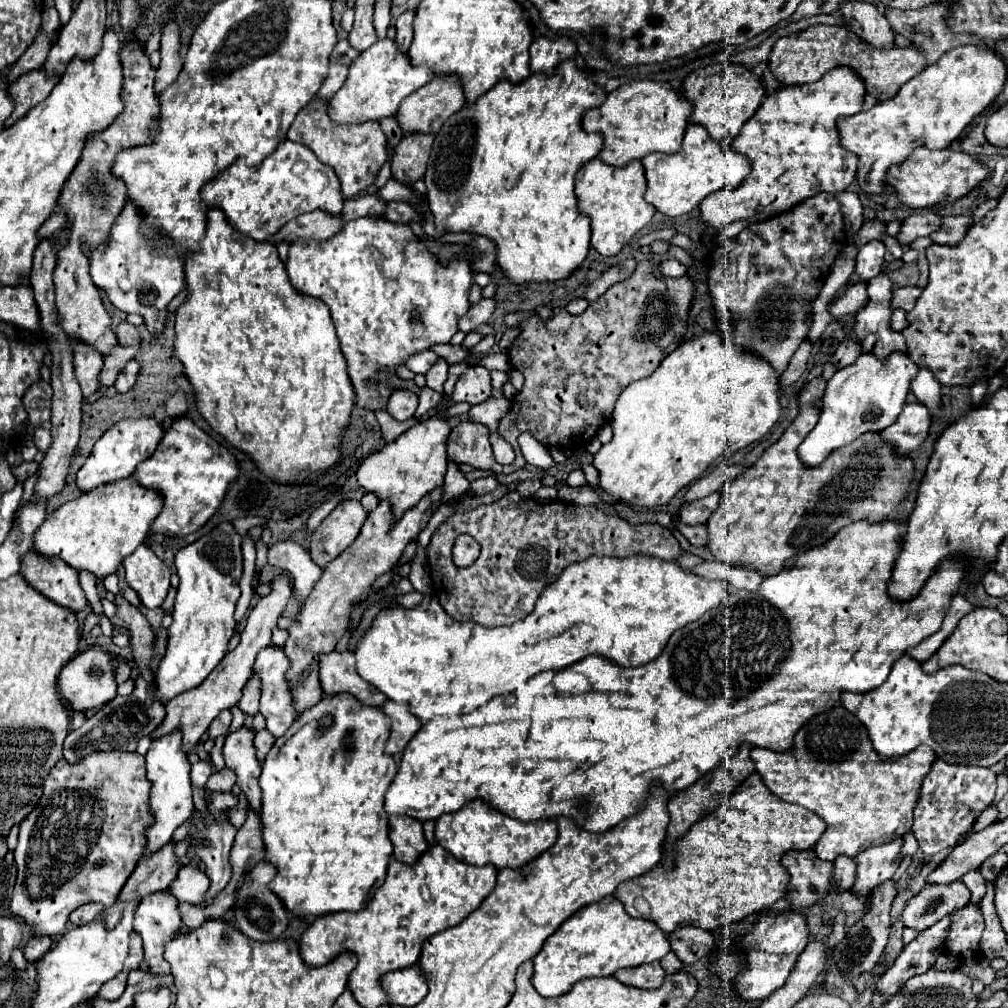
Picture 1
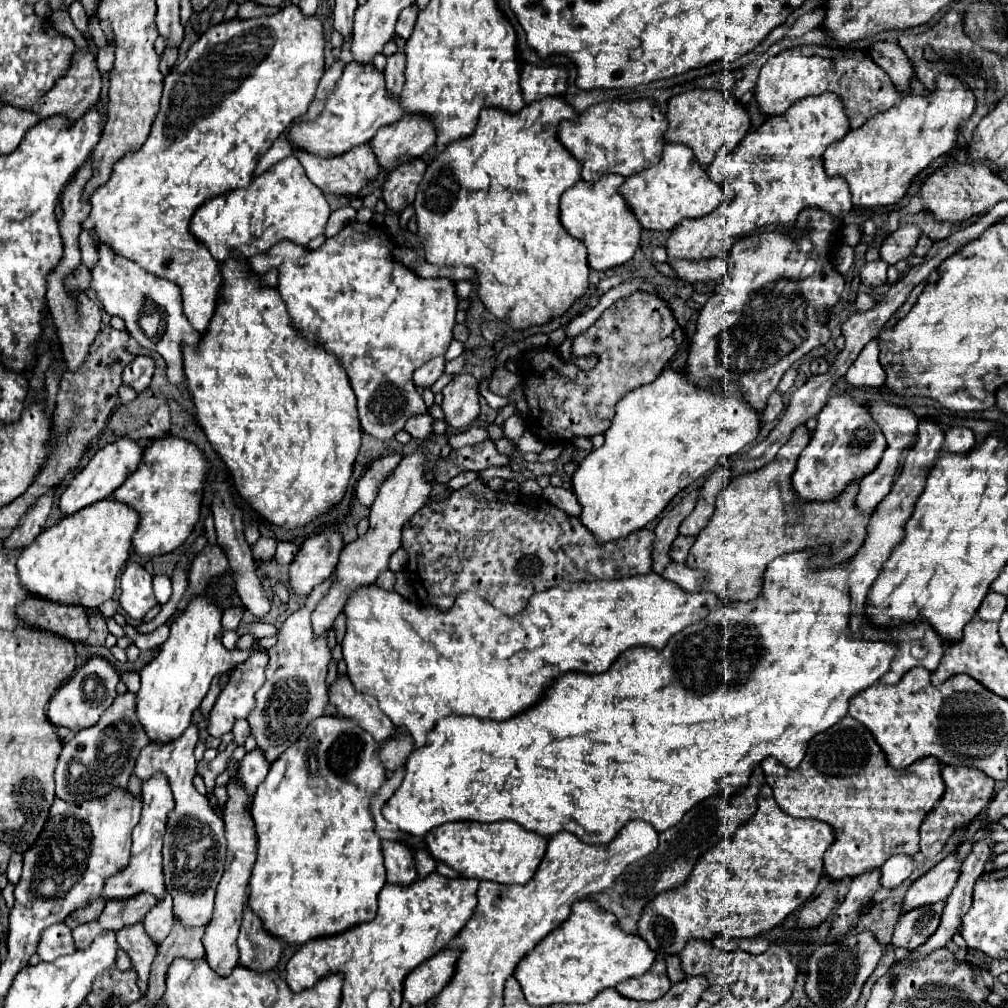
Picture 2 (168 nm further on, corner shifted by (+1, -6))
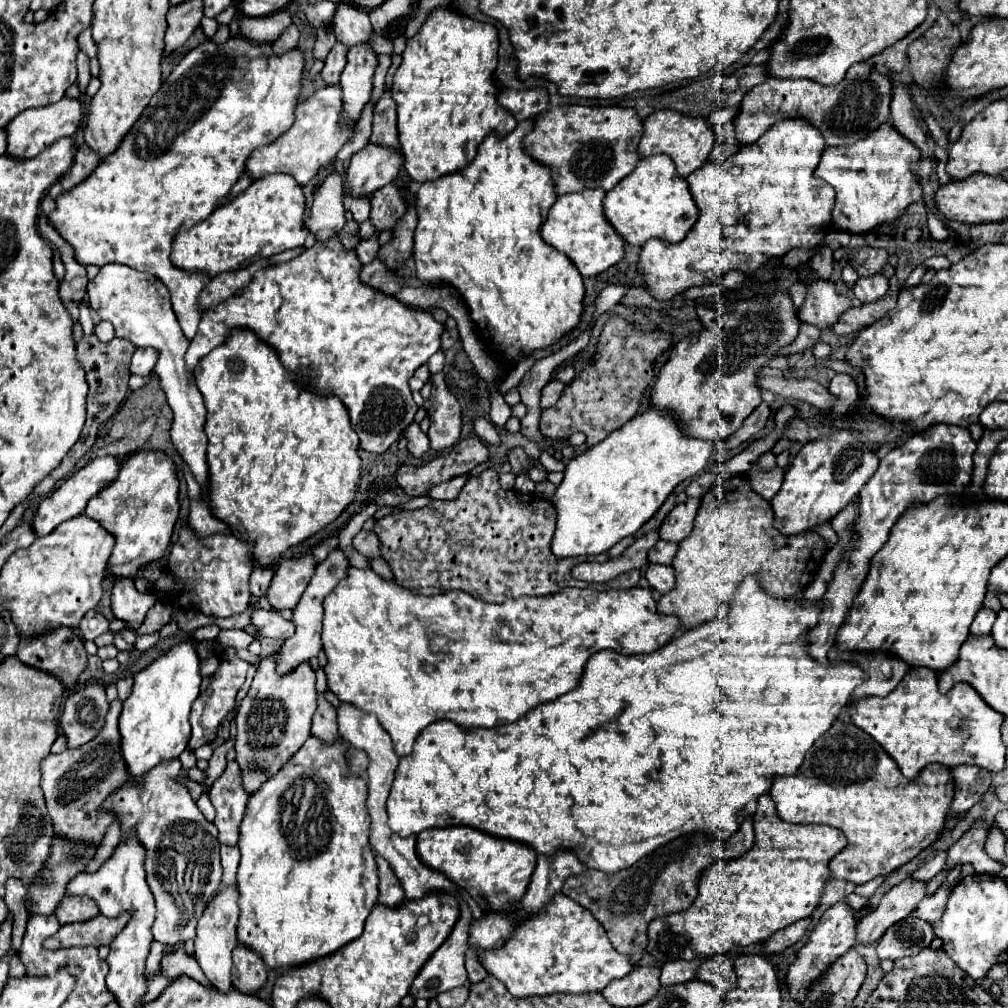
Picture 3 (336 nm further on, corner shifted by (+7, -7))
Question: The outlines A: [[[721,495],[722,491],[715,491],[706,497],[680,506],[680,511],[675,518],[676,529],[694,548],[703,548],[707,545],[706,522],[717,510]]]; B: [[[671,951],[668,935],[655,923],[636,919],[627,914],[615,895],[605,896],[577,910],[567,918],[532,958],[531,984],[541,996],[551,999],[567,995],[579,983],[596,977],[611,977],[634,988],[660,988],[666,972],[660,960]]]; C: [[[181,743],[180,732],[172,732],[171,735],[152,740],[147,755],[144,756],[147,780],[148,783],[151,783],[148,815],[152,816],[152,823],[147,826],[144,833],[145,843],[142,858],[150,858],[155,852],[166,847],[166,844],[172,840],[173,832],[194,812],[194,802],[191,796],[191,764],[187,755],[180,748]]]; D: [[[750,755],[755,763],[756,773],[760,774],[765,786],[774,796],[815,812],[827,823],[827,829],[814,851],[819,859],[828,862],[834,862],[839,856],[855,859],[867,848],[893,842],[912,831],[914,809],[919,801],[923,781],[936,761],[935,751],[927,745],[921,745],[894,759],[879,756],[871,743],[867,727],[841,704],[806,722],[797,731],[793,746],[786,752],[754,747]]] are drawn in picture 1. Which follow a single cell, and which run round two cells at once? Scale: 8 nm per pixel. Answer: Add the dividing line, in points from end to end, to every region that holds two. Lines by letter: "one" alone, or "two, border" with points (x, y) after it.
A: two, border (676, 518), (690, 525), (700, 523), (705, 525)
B: two, border (659, 961), (656, 960), (632, 967), (619, 968), (612, 975)
C: one
D: one

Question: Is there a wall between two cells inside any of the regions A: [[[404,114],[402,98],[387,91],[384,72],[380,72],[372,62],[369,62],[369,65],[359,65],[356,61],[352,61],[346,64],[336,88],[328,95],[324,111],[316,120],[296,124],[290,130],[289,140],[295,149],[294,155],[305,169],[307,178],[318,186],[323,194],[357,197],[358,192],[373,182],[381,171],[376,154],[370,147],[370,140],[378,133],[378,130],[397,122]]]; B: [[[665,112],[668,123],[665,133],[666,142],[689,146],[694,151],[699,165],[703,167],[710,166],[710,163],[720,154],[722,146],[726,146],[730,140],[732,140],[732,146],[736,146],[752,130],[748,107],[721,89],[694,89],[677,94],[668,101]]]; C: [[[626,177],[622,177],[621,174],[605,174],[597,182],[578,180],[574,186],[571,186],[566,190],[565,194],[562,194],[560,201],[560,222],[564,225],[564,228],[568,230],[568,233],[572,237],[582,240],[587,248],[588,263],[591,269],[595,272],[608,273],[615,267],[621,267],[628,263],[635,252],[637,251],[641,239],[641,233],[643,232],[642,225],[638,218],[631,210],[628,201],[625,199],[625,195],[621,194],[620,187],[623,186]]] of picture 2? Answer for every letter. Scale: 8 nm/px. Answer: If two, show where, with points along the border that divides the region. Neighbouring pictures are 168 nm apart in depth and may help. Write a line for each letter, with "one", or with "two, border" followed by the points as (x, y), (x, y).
A: two, border (368, 143), (361, 143), (346, 151), (331, 155), (312, 153), (301, 147), (295, 149)
B: one
C: one

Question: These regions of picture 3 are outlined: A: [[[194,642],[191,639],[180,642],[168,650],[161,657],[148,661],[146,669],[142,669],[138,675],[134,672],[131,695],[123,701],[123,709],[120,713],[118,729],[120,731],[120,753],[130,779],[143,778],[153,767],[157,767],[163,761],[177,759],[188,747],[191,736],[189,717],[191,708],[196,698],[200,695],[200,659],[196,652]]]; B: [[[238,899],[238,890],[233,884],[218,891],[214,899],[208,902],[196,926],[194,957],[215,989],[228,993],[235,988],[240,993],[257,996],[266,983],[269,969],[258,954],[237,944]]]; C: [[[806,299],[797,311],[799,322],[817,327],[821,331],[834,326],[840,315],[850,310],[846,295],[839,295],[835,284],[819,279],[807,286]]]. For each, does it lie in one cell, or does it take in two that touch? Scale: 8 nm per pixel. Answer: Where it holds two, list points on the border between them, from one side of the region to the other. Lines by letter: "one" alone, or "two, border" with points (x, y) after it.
A: one
B: two, border (237, 944), (231, 952), (230, 979), (232, 987)
C: one

